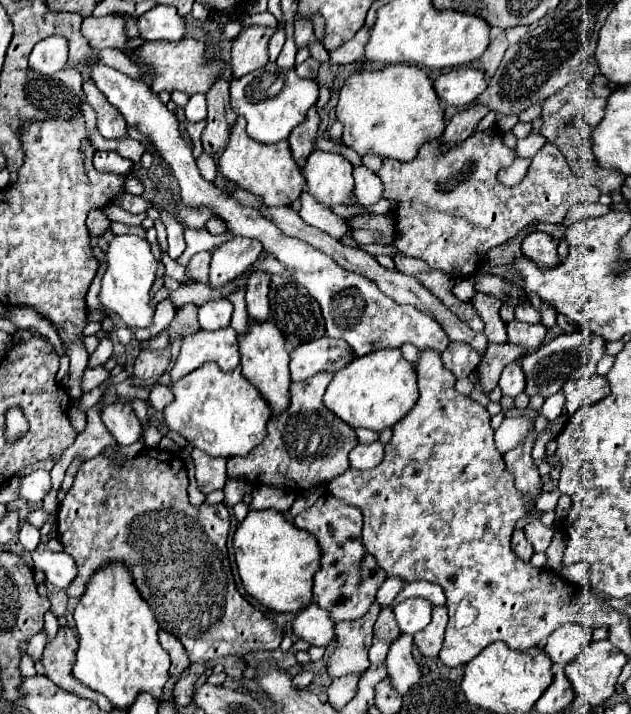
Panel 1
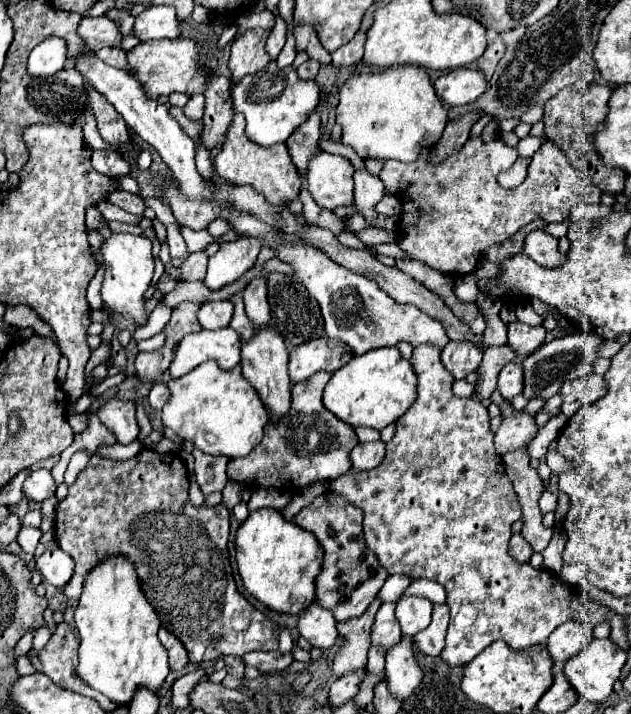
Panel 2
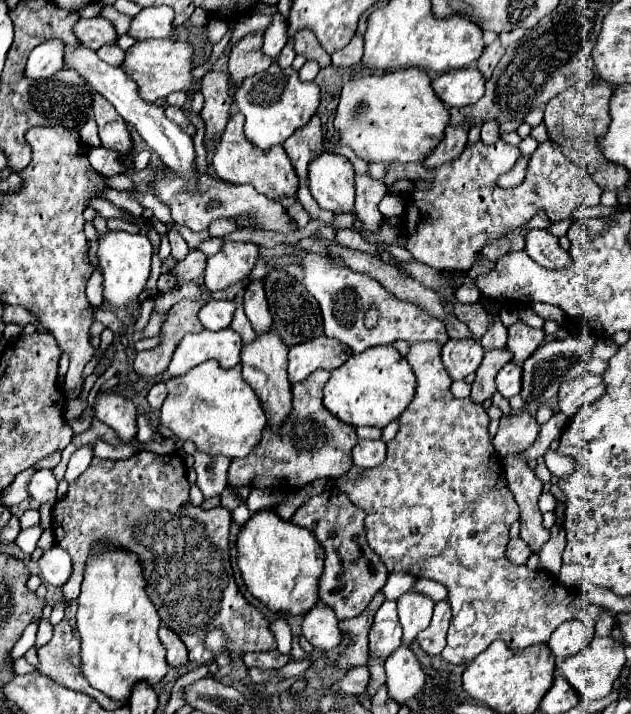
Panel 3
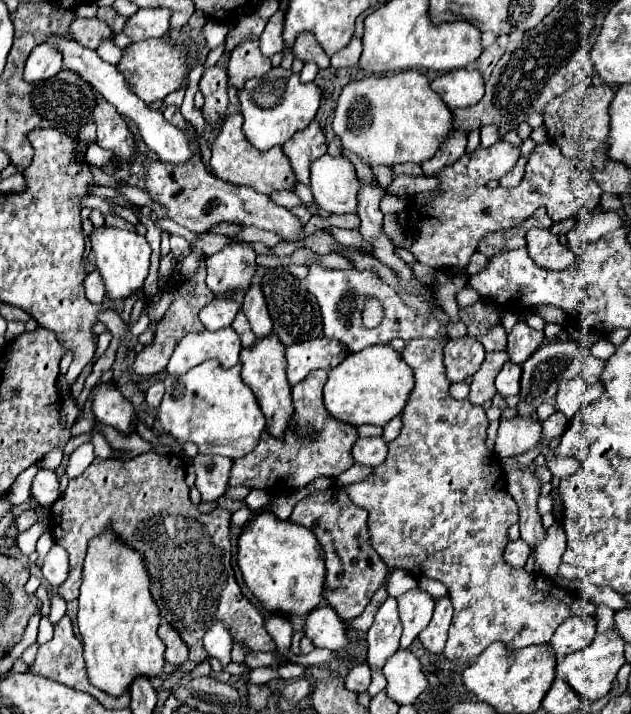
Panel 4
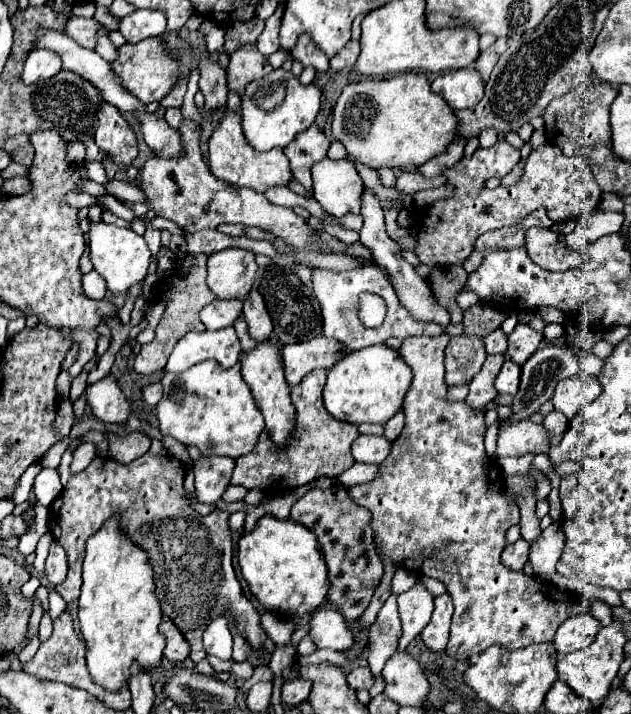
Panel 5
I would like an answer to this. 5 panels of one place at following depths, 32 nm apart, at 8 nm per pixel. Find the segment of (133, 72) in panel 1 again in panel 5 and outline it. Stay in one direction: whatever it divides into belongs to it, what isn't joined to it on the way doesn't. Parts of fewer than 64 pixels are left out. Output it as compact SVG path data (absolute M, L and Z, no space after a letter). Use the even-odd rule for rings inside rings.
M104 30L98 32L98 42L94 48L106 62L114 62L116 60L116 46L108 40L108 34Z

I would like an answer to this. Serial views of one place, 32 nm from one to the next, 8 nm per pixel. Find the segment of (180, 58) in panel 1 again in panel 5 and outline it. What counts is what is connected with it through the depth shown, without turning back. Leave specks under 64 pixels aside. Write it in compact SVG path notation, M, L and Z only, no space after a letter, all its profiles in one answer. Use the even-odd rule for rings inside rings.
M146 38L138 44L120 46L118 58L110 66L112 66L114 76L120 78L122 86L144 104L162 100L172 90L172 86L176 84L176 76L178 76L178 64L164 50L164 46L158 38Z

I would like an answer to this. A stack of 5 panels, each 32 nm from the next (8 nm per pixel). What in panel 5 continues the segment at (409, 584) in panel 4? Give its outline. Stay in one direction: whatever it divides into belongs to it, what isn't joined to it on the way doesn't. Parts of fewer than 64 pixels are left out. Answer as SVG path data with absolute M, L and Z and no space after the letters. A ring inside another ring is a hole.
M398 568L396 574L394 574L394 578L392 578L392 592L394 594L404 592L406 588L410 588L414 584L414 580L416 580L416 574L414 572L410 572L406 568Z

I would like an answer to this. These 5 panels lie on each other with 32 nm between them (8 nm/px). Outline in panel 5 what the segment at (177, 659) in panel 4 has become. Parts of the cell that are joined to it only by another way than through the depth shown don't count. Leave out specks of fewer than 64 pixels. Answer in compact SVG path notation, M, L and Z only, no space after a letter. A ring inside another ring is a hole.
M164 620L164 622L160 624L160 632L162 632L164 638L166 638L164 656L166 656L170 662L182 662L182 660L190 654L190 644L184 640L182 632L180 632L170 620Z

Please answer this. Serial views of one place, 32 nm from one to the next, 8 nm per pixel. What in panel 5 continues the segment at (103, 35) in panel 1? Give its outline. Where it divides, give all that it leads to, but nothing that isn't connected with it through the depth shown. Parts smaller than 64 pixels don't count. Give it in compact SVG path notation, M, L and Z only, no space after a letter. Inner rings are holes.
M70 16L68 24L64 28L64 34L70 36L72 40L76 40L76 44L80 44L82 48L94 48L96 46L96 30L100 28L100 24L90 18L78 18L78 16Z

